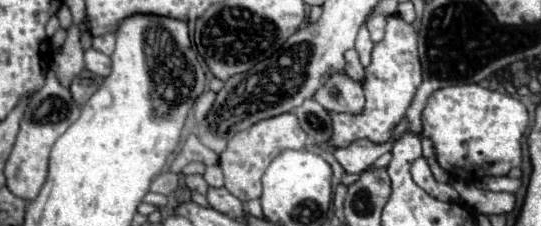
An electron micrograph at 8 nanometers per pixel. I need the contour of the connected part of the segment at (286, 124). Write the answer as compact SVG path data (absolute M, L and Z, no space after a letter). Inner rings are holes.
M291 112L259 120L257 124L253 124L253 128L245 132L237 132L237 136L229 140L225 152L219 156L219 166L225 176L225 188L243 202L261 198L261 176L265 174L269 162L285 148L295 148L295 150L303 148L305 140L307 140L307 134L297 124L295 114Z

